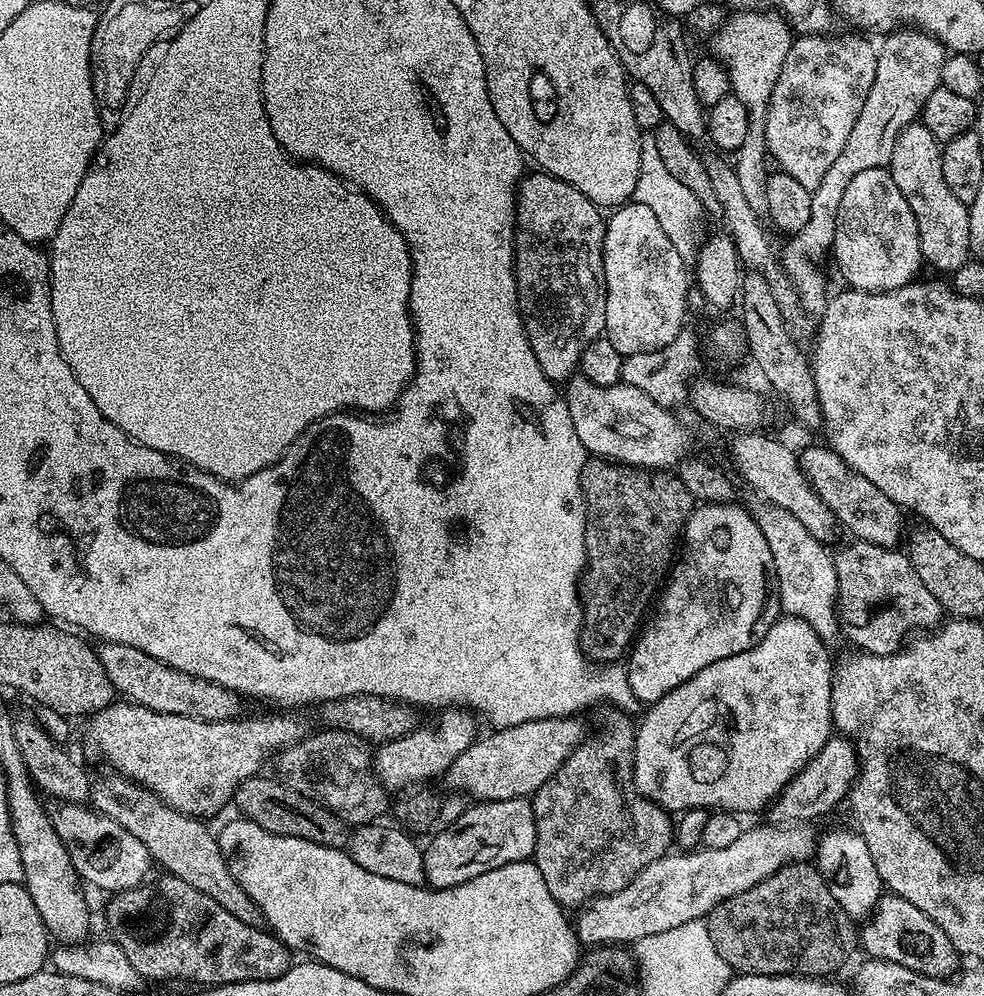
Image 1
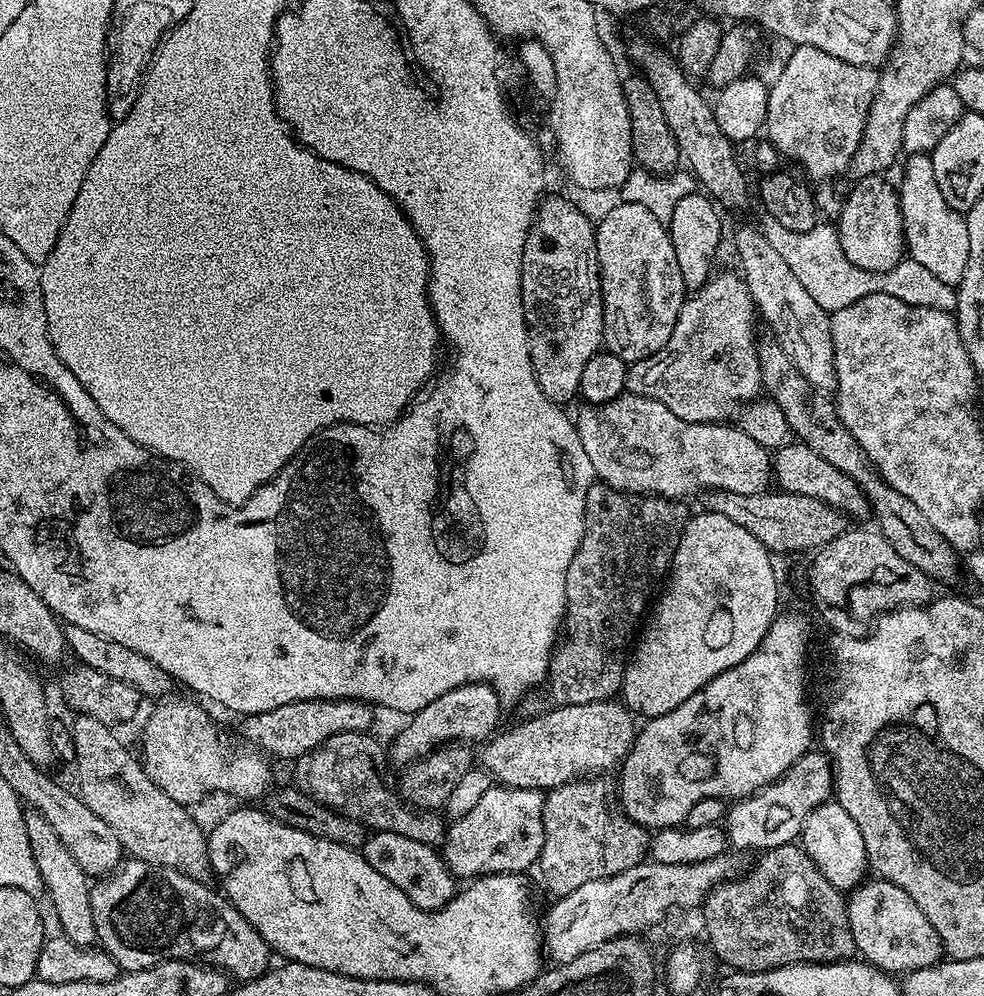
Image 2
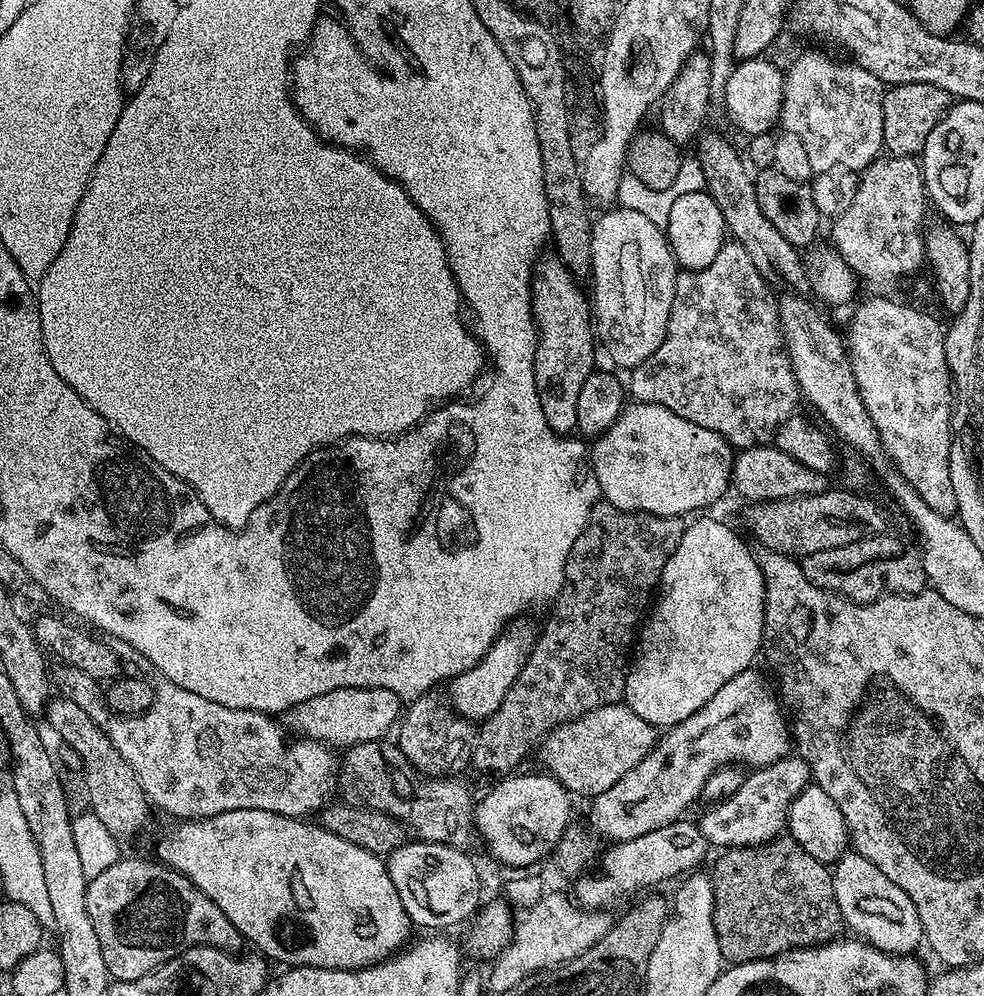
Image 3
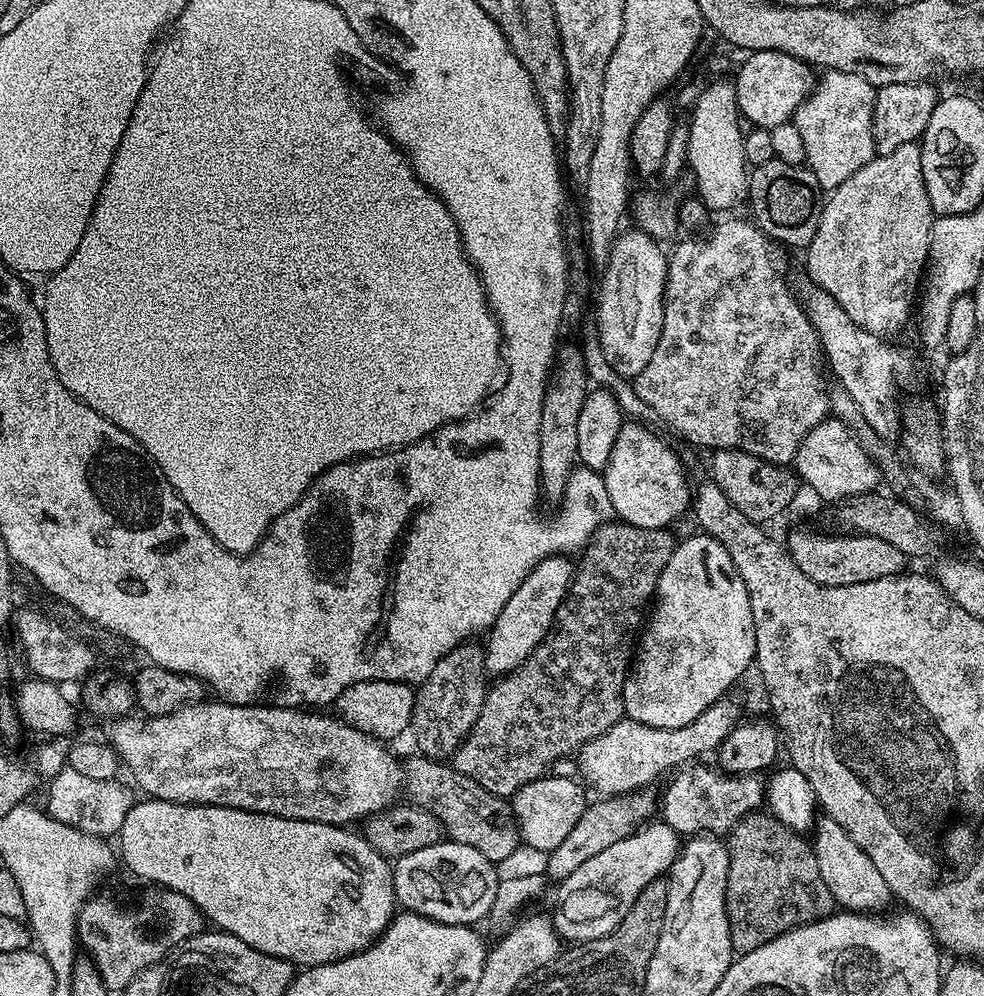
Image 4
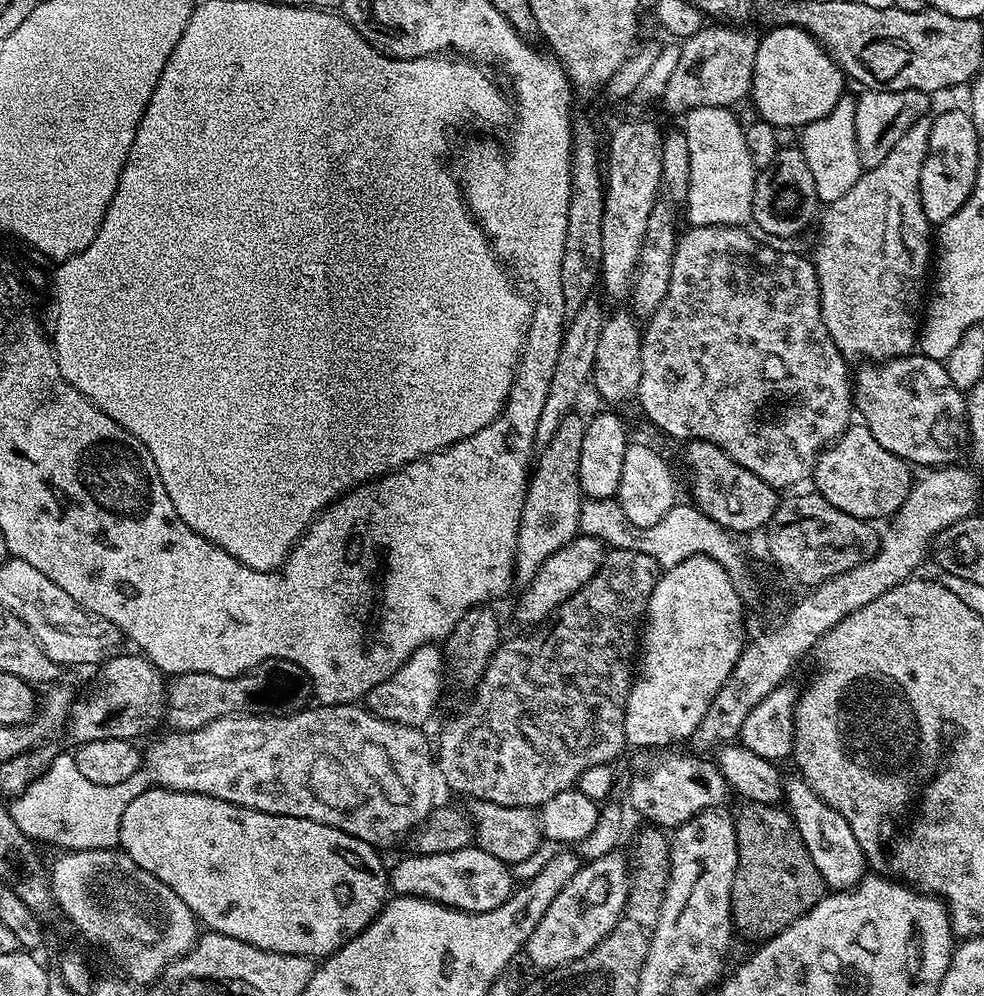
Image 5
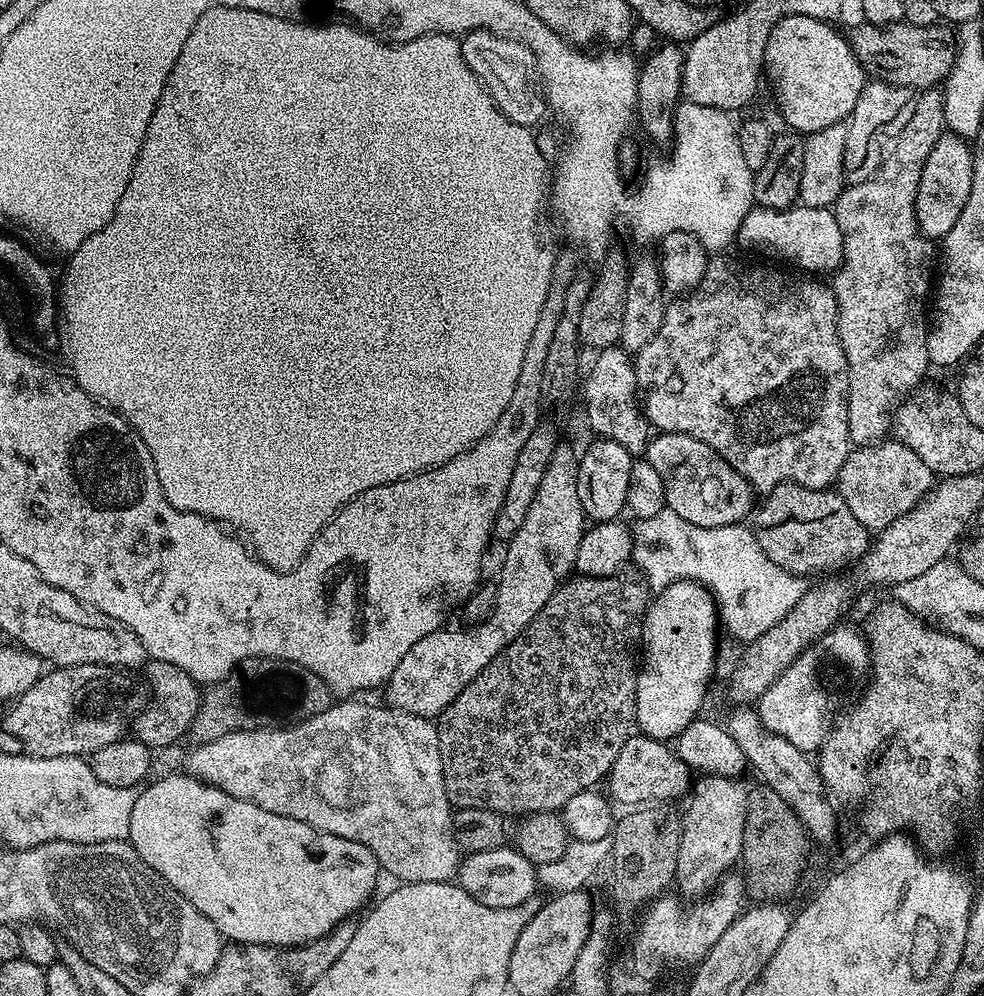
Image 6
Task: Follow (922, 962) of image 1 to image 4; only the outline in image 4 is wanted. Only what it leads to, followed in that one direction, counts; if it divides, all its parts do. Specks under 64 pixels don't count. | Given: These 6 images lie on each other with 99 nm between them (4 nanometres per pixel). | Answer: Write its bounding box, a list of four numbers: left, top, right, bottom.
[810,815,893,914]

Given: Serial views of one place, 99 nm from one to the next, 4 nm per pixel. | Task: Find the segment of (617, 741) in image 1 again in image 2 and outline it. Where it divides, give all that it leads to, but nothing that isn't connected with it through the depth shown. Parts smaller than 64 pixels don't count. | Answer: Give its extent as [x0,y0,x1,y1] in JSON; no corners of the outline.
[538,782,649,897]

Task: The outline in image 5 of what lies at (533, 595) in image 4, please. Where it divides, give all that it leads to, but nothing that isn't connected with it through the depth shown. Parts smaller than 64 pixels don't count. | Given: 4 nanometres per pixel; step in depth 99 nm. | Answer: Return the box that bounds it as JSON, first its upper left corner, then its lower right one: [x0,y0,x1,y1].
[516,534,605,626]

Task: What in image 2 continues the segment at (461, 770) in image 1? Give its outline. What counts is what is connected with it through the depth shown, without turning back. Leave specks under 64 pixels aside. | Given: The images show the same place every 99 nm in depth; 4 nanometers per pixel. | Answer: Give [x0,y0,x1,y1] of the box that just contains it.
[481,701,638,791]

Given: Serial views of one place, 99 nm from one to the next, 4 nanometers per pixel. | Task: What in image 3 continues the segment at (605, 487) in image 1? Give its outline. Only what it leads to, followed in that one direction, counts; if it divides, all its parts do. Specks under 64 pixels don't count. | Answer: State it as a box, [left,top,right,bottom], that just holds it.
[471,502,685,774]

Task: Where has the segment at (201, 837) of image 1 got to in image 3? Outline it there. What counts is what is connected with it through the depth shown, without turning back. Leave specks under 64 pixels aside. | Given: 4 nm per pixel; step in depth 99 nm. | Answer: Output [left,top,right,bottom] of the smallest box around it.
[47,698,150,842]

